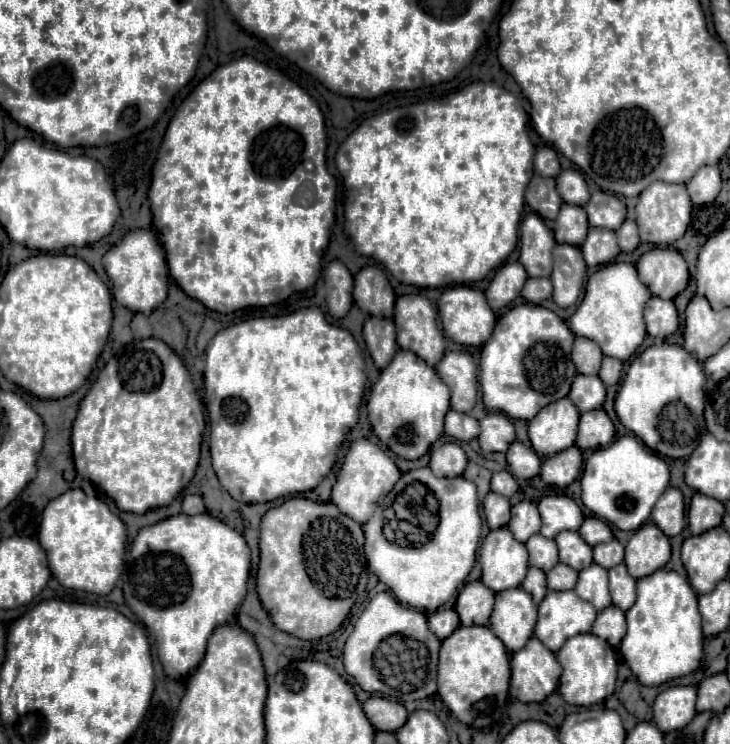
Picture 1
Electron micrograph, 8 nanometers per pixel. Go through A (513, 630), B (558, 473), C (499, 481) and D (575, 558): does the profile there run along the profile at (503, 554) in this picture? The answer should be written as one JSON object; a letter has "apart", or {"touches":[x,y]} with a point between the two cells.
{"A":{"touches":[507,589]},"B":"apart","C":"apart","D":"apart"}

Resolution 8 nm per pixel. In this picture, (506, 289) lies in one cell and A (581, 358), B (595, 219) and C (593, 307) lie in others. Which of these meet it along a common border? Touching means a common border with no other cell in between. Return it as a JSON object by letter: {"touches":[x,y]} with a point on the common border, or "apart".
{"A":"apart","B":"apart","C":"apart"}

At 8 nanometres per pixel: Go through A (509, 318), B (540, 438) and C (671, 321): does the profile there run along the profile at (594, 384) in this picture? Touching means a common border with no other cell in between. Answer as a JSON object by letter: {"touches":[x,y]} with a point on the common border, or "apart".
{"A":{"touches":[571,384]},"B":{"touches":[573,404]},"C":"apart"}

